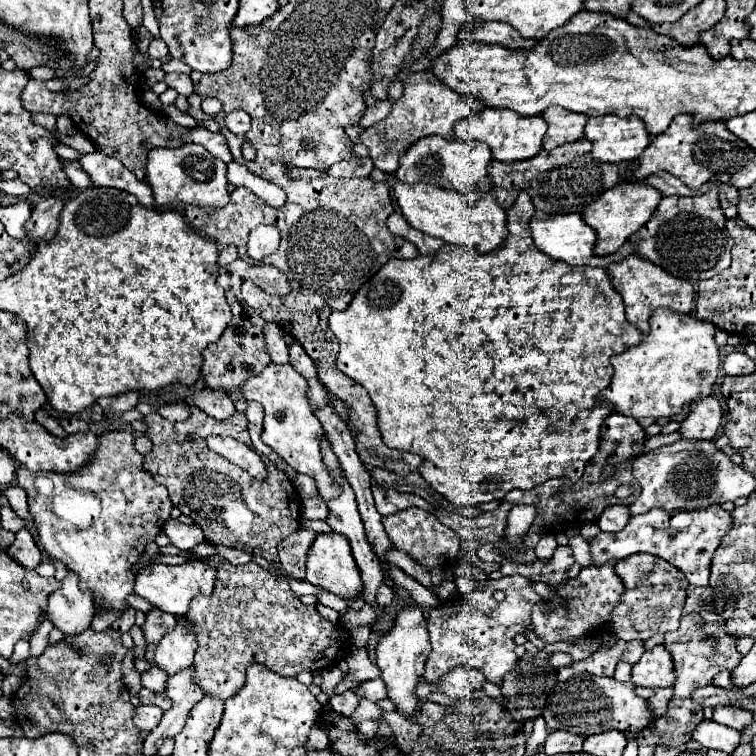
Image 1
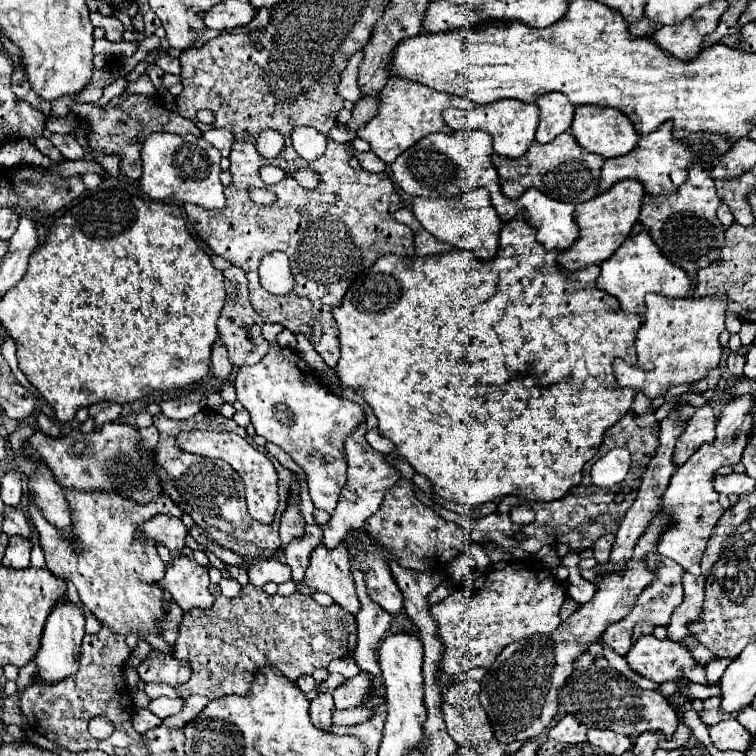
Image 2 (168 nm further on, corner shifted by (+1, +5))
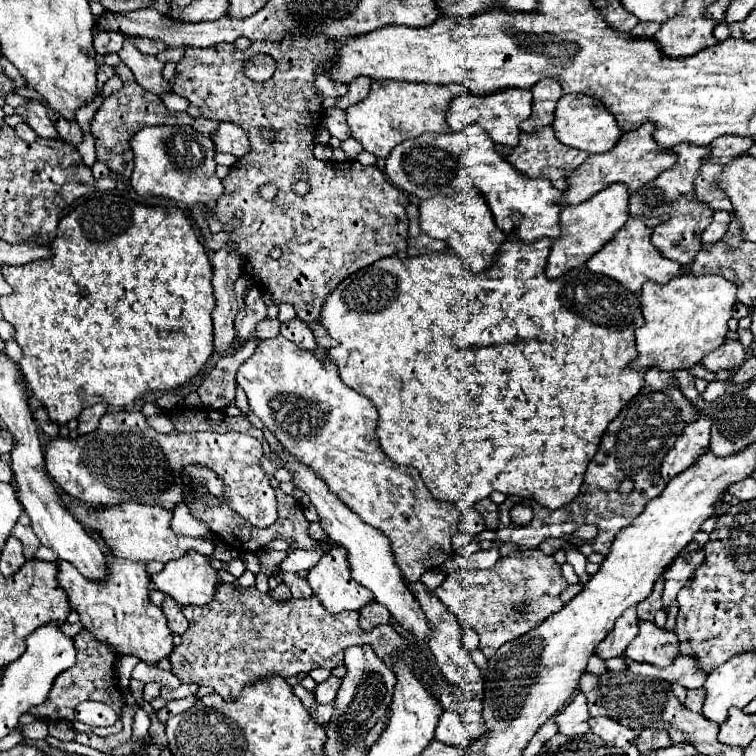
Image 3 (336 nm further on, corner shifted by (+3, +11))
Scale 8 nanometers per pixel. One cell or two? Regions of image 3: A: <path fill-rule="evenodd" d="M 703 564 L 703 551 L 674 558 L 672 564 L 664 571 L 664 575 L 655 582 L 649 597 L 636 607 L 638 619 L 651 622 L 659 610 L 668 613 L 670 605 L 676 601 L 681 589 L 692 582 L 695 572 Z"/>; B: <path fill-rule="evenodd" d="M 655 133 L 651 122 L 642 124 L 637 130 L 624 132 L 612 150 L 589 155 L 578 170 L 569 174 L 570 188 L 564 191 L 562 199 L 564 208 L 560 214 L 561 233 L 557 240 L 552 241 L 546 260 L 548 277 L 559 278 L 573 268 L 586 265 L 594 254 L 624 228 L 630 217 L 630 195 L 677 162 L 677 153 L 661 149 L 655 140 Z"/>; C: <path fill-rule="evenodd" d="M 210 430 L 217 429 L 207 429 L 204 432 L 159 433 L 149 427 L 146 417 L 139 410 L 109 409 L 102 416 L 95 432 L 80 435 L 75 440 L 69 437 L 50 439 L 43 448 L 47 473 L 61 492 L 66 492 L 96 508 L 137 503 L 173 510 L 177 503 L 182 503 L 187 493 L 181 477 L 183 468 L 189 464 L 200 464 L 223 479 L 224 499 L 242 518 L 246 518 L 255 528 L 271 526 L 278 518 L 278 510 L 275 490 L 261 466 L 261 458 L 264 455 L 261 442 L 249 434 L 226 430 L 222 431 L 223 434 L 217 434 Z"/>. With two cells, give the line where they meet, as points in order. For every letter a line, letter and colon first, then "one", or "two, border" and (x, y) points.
A: two, border (664, 575), (661, 595), (662, 609)
B: two, border (630, 194), (624, 183), (614, 181), (579, 203), (564, 205)
C: one

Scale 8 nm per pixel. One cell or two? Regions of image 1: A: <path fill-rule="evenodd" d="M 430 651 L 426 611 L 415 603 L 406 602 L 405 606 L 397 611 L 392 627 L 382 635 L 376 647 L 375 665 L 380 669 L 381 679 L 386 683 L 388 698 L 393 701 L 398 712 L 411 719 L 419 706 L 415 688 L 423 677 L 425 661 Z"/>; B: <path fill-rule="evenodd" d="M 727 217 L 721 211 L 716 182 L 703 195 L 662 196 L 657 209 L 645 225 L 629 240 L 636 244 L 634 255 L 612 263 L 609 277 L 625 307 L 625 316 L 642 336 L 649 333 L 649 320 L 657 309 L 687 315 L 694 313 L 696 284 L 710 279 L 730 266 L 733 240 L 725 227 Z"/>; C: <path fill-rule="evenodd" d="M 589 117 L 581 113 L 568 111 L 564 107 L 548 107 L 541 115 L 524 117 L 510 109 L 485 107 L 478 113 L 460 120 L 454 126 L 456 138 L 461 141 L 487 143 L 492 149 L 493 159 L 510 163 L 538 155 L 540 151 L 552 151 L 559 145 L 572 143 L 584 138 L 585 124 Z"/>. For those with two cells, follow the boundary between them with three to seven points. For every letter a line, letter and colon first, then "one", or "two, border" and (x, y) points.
A: one
B: two, border (635, 254), (656, 264), (676, 277), (684, 278), (694, 286)
C: two, border (542, 116), (547, 126), (542, 140), (543, 149)

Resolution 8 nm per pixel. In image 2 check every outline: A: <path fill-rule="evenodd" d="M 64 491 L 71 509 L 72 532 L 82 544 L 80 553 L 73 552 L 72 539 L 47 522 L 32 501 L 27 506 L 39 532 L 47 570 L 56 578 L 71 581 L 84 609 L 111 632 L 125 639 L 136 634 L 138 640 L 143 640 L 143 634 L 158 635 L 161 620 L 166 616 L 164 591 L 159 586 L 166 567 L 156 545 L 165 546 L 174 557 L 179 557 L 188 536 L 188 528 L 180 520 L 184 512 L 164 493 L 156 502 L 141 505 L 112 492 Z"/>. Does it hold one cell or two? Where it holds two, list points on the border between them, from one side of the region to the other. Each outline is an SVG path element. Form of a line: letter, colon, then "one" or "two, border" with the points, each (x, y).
A: two, border (179, 519), (161, 512), (136, 528), (137, 538), (147, 537), (156, 544)

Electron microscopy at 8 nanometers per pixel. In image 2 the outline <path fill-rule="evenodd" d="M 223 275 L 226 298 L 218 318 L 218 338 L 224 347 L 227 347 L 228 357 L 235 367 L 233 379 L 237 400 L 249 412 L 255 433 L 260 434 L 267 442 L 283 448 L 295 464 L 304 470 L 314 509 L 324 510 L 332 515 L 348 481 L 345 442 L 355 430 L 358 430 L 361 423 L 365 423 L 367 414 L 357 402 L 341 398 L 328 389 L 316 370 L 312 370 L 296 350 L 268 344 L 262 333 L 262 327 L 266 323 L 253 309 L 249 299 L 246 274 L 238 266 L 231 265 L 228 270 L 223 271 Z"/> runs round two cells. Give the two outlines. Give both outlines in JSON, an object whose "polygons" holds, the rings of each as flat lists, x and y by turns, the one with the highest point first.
{"polygons":[[[231,265,228,270,223,271,223,275,226,298,218,318,218,338,227,347,228,357,235,368,257,364,270,348,262,333,262,327,266,323,251,305,248,281,243,270]],[[270,345,266,356,264,356,261,361,257,362,257,364,244,365,235,368,233,379,237,393,237,400,239,400,239,402,243,404,243,408,249,412,251,424,253,424,252,426,255,430,255,433,258,435,260,434,263,438,265,438,265,440,267,440,267,442,272,442,273,444,283,448,283,450,285,450,292,460,295,461,295,464,298,464,302,470,304,470,304,473,307,476,306,482,308,483,308,492,311,495,313,504,315,505,314,509,324,510,326,513,332,515,339,501,340,494,344,487,346,487,348,481,348,462,345,452,345,442,355,430,358,430,358,427,361,425,361,423,365,423,367,418,365,410,363,410,363,408,361,408,357,402,351,402,351,400,341,398,332,390,328,389,324,383,322,383,322,379,320,379,320,375,316,373,316,370,312,370,310,366,307,365,307,362,305,362,305,360,299,356,298,352,296,352,296,350,291,350,291,348,281,348,281,346,278,345]]]}

